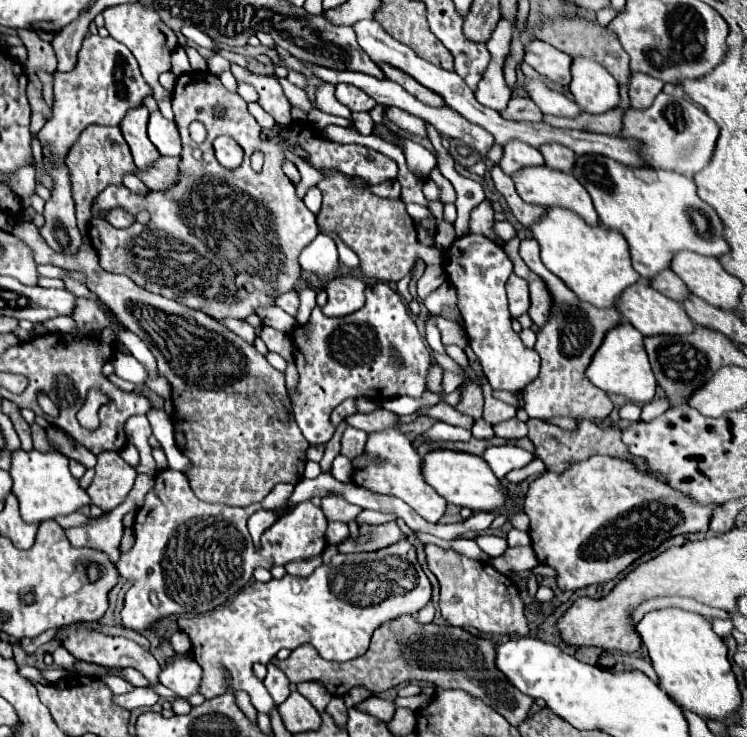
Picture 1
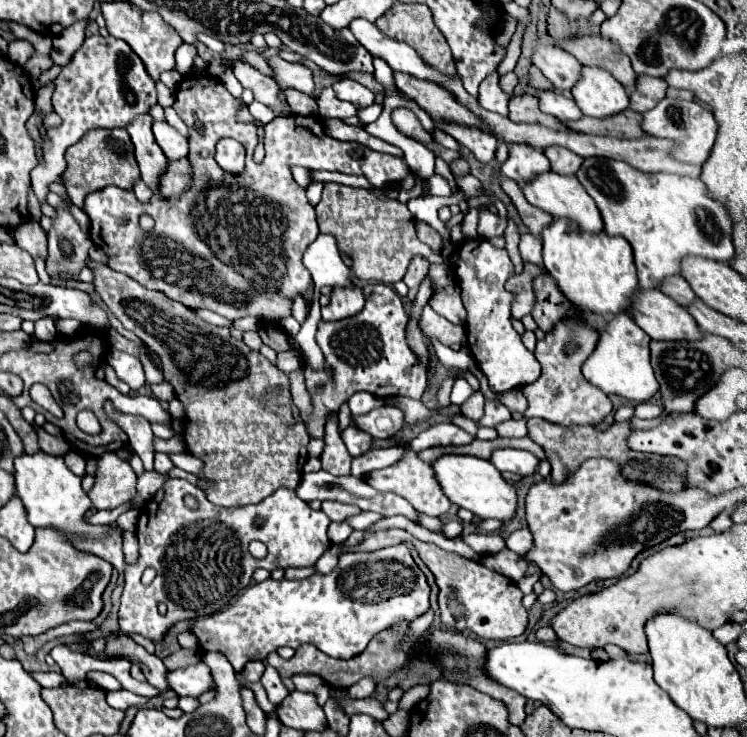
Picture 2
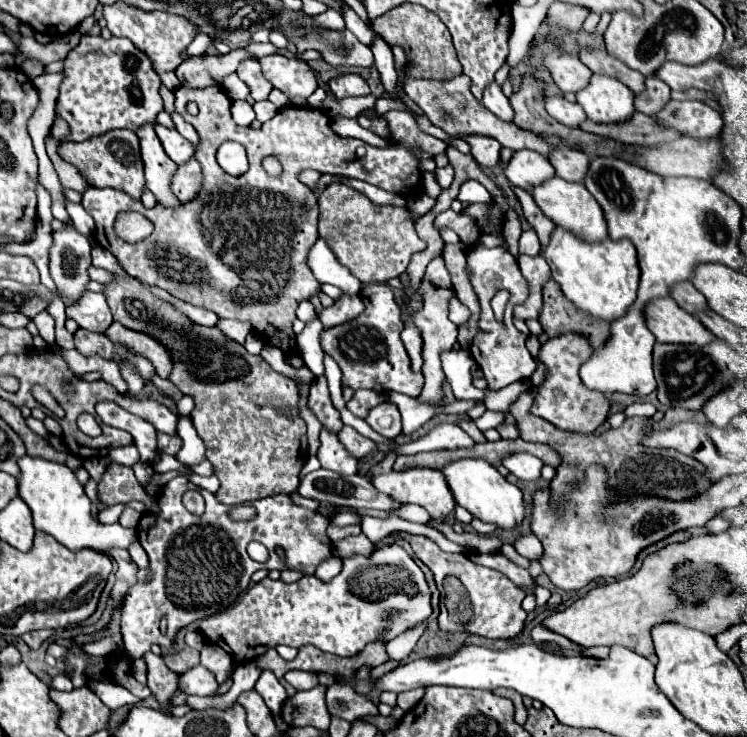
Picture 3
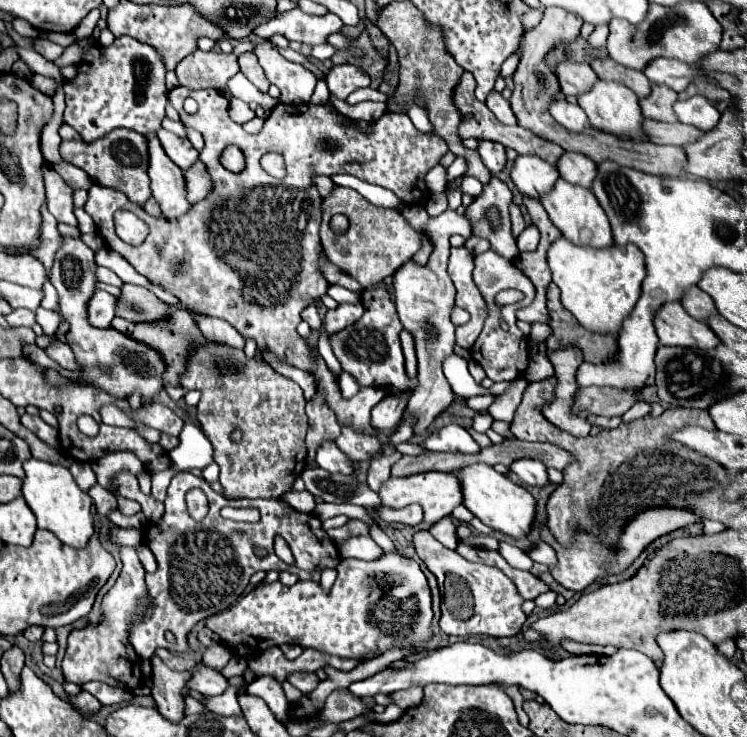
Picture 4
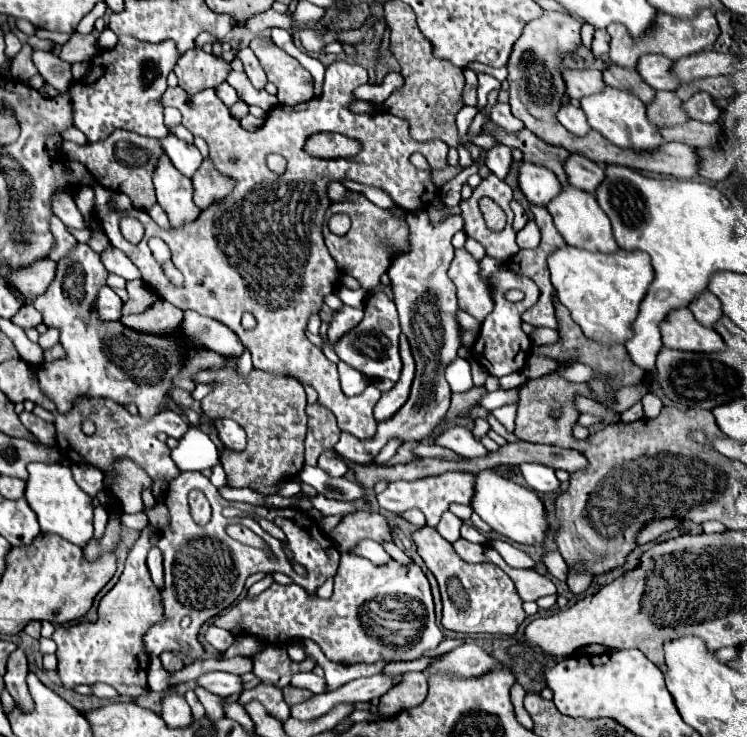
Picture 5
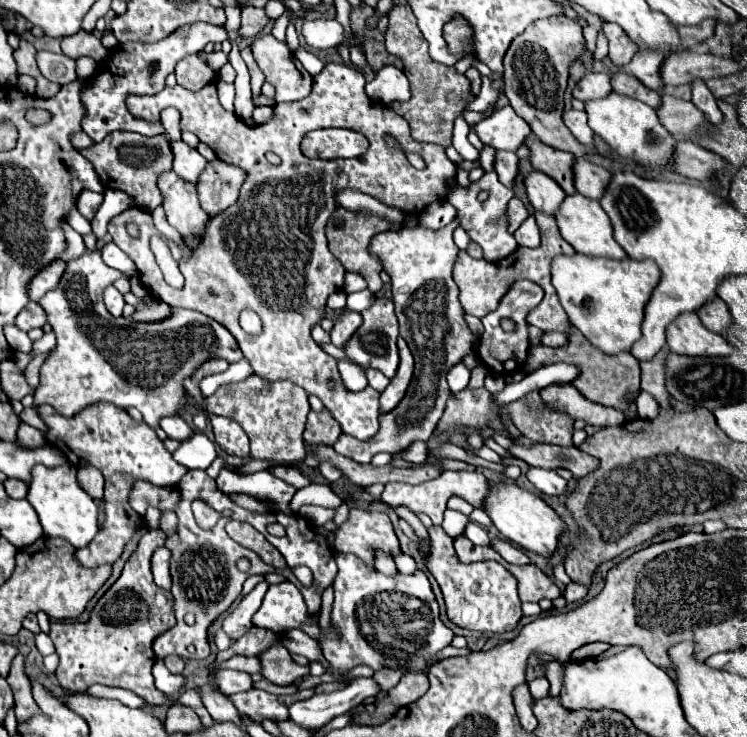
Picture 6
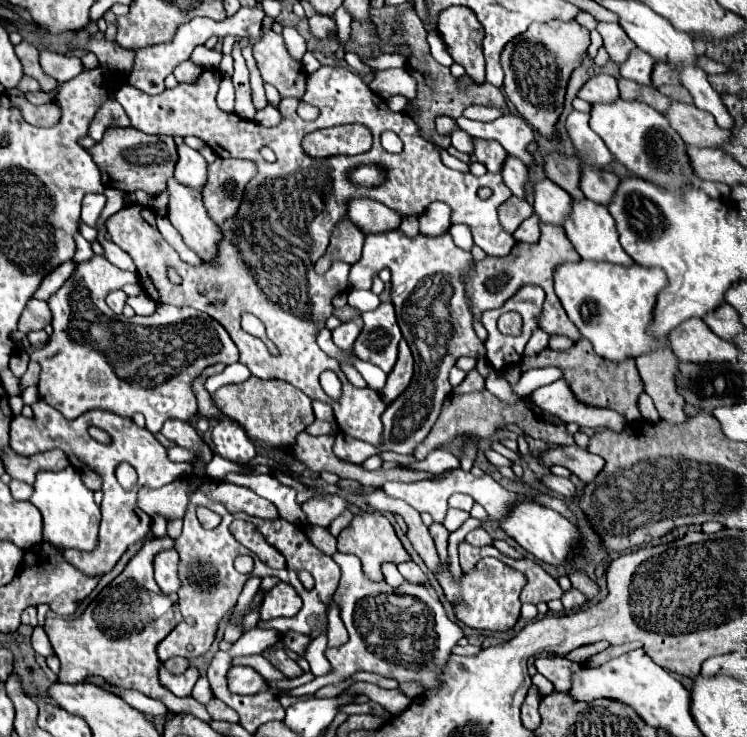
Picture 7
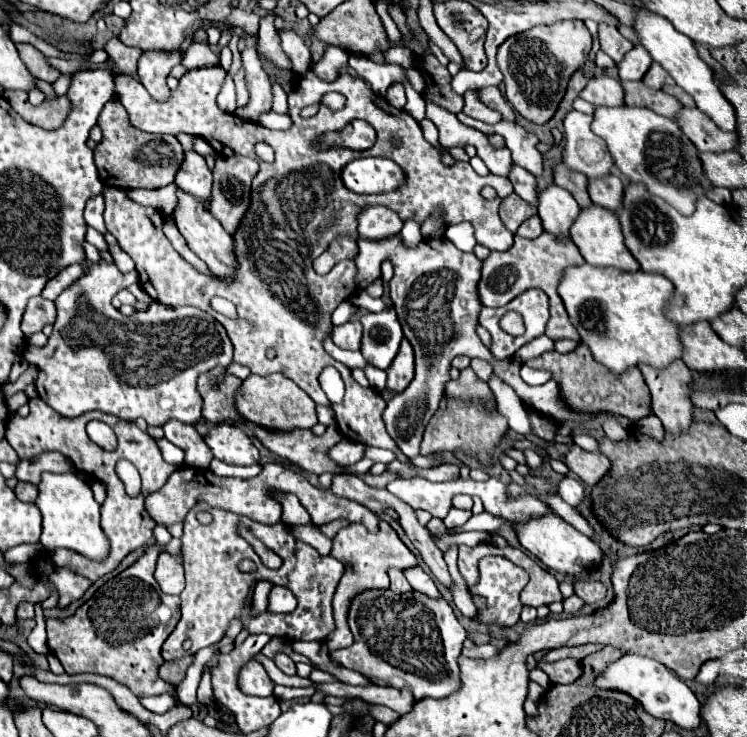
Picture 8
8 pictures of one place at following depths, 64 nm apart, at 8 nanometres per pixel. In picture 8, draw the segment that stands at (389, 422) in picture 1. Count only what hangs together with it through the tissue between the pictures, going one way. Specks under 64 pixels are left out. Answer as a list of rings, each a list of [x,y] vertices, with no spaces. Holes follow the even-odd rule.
[[[404,338],[400,344],[400,350],[396,354],[396,360],[390,364],[388,372],[388,384],[386,388],[392,392],[402,392],[414,376],[414,350],[412,344]]]

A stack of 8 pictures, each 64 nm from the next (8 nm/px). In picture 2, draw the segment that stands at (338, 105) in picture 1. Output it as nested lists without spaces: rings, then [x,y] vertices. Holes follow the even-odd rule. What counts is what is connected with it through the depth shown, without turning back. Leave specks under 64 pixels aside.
[[[324,88],[322,94],[318,96],[318,114],[320,116],[344,118],[344,116],[354,116],[356,112],[358,112],[358,108],[352,102],[338,100],[332,88]]]

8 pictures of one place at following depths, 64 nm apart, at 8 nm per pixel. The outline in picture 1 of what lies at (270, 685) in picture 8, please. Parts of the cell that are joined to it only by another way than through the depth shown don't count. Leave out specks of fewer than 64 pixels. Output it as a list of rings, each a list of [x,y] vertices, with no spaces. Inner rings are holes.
[[[176,660],[174,664],[168,664],[160,672],[160,682],[172,692],[176,692],[176,696],[180,698],[198,694],[200,680],[202,680],[202,668],[200,664],[196,664],[196,660]]]

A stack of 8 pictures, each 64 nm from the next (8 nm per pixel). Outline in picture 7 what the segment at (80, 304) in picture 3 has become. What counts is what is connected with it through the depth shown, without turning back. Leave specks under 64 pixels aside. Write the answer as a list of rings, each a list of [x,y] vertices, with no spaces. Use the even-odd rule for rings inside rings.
[[[116,290],[116,292],[110,292],[108,294],[108,298],[106,298],[106,302],[108,302],[108,306],[116,312],[116,314],[122,314],[122,308],[124,308],[124,304],[126,304],[126,300],[128,300],[128,296],[122,292],[122,290]]]

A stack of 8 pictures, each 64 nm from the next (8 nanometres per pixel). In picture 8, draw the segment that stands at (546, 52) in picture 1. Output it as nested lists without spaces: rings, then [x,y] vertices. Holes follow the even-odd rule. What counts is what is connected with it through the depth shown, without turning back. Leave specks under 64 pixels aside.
[[[608,76],[592,78],[580,92],[580,98],[594,106],[624,106],[622,84]]]

